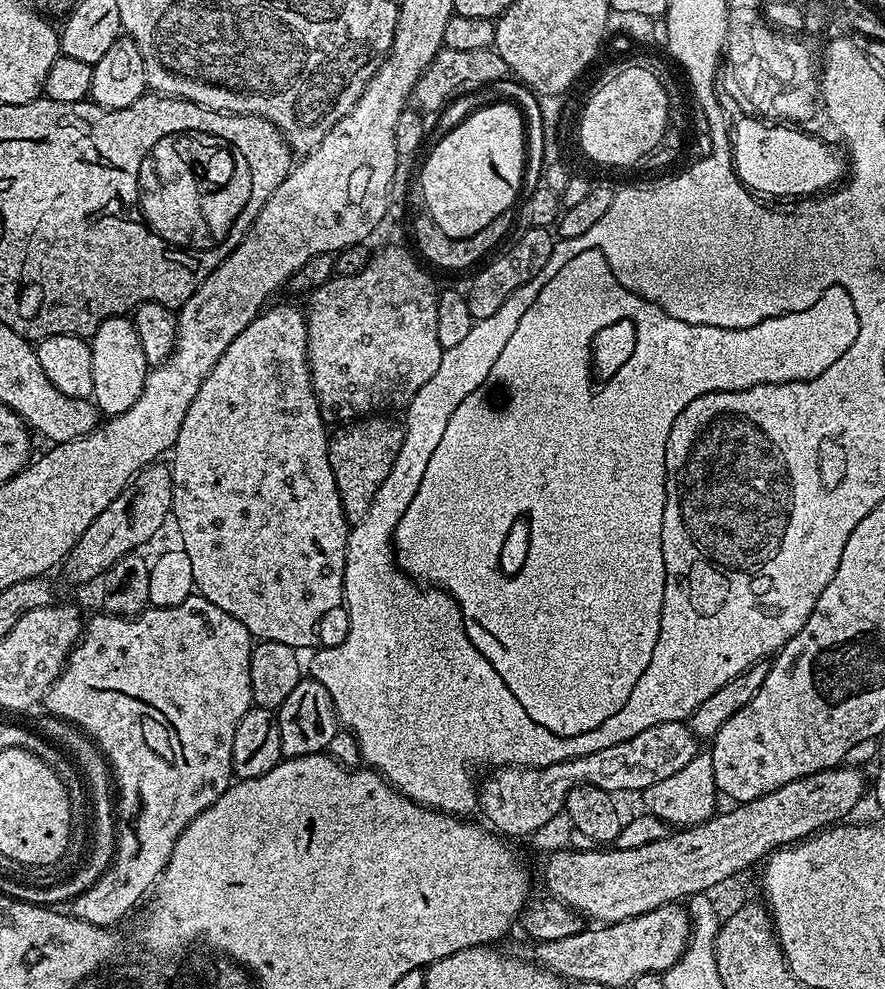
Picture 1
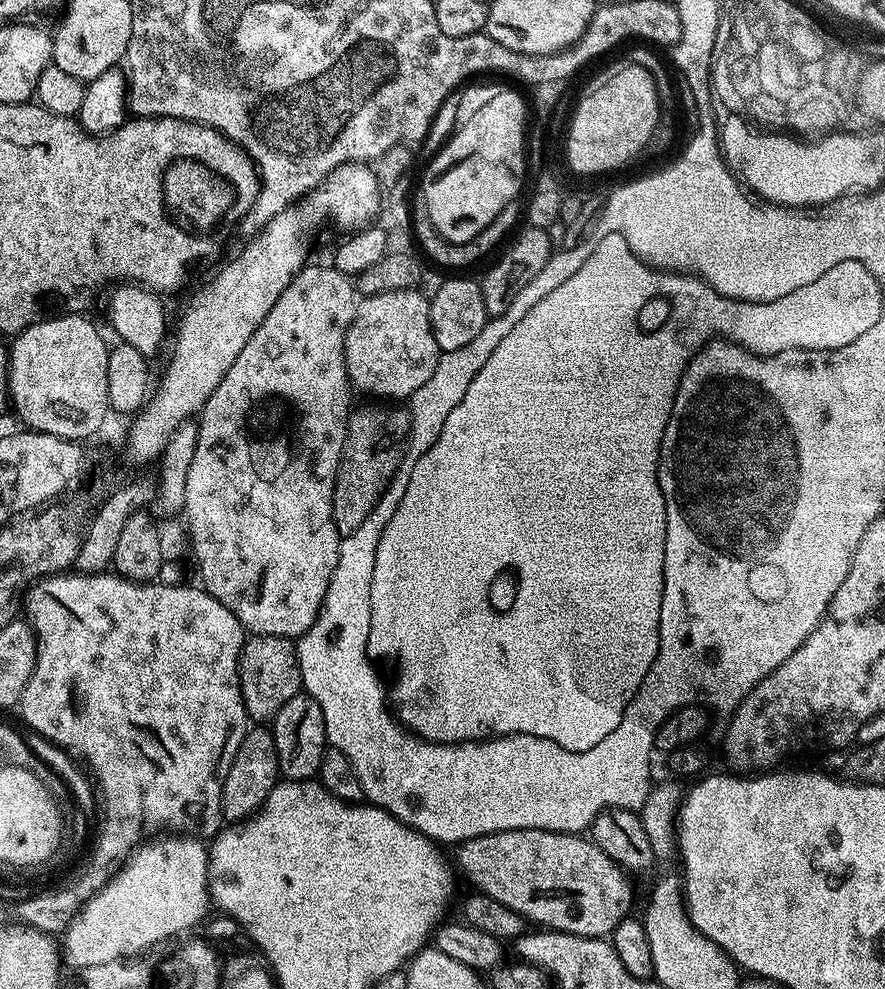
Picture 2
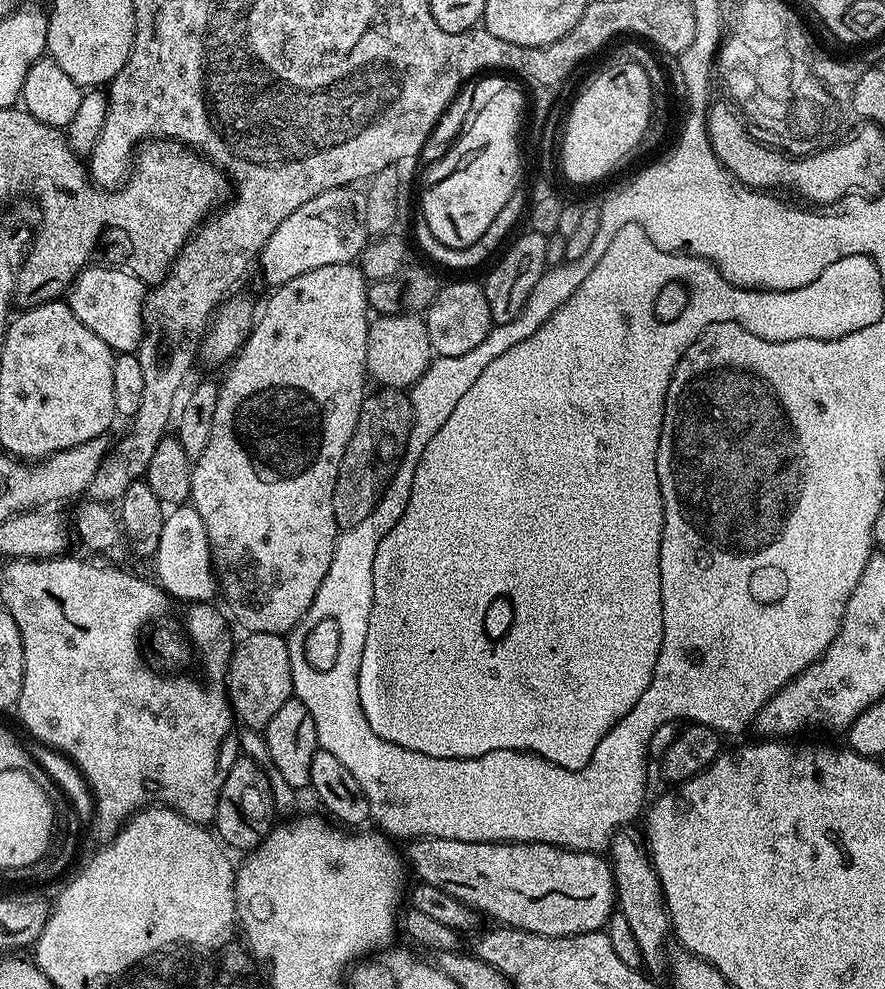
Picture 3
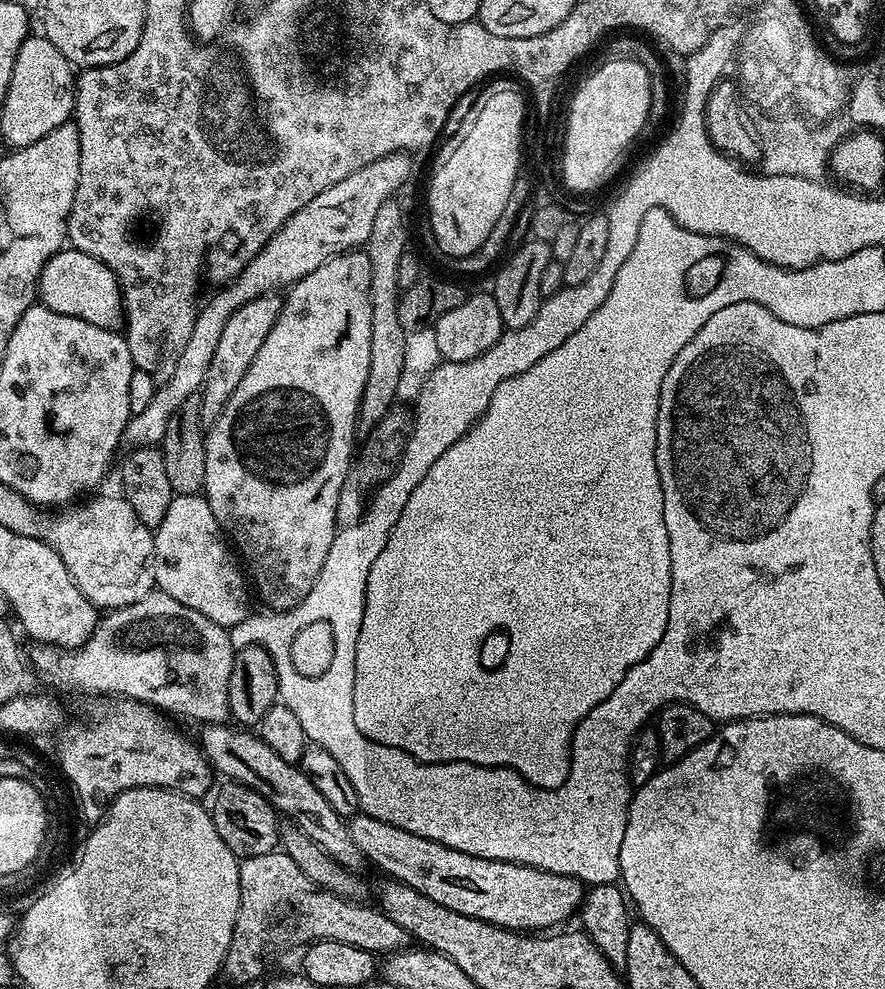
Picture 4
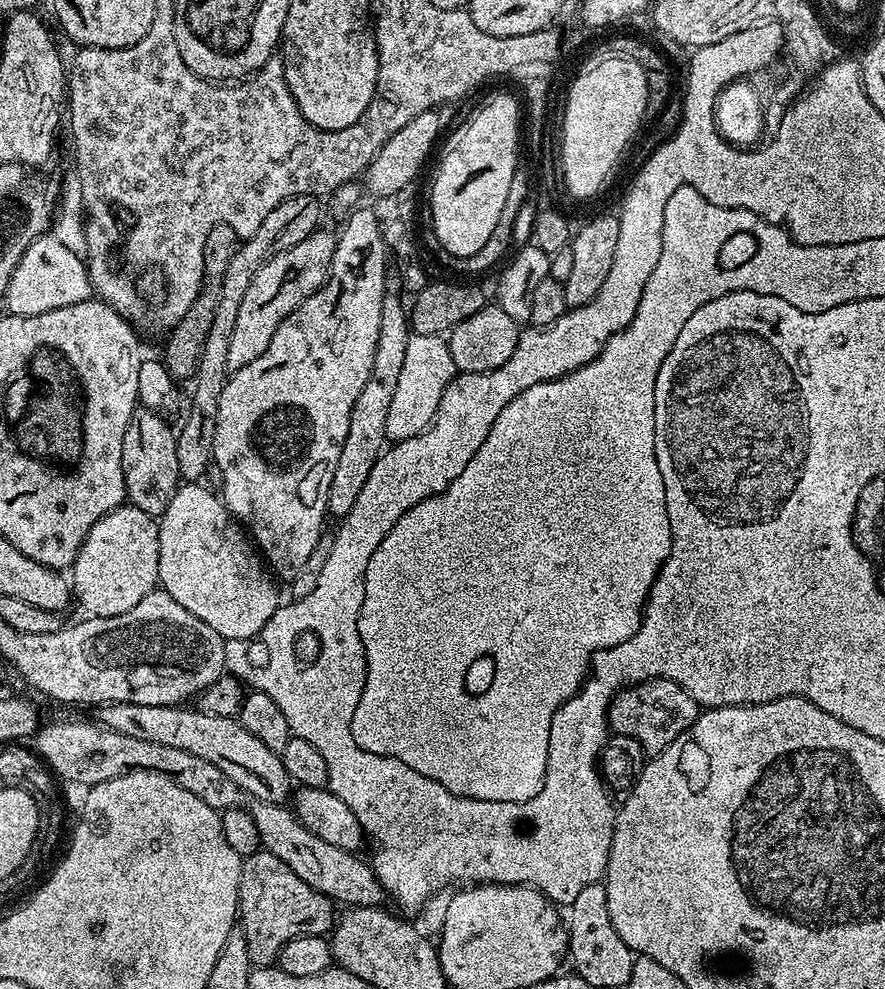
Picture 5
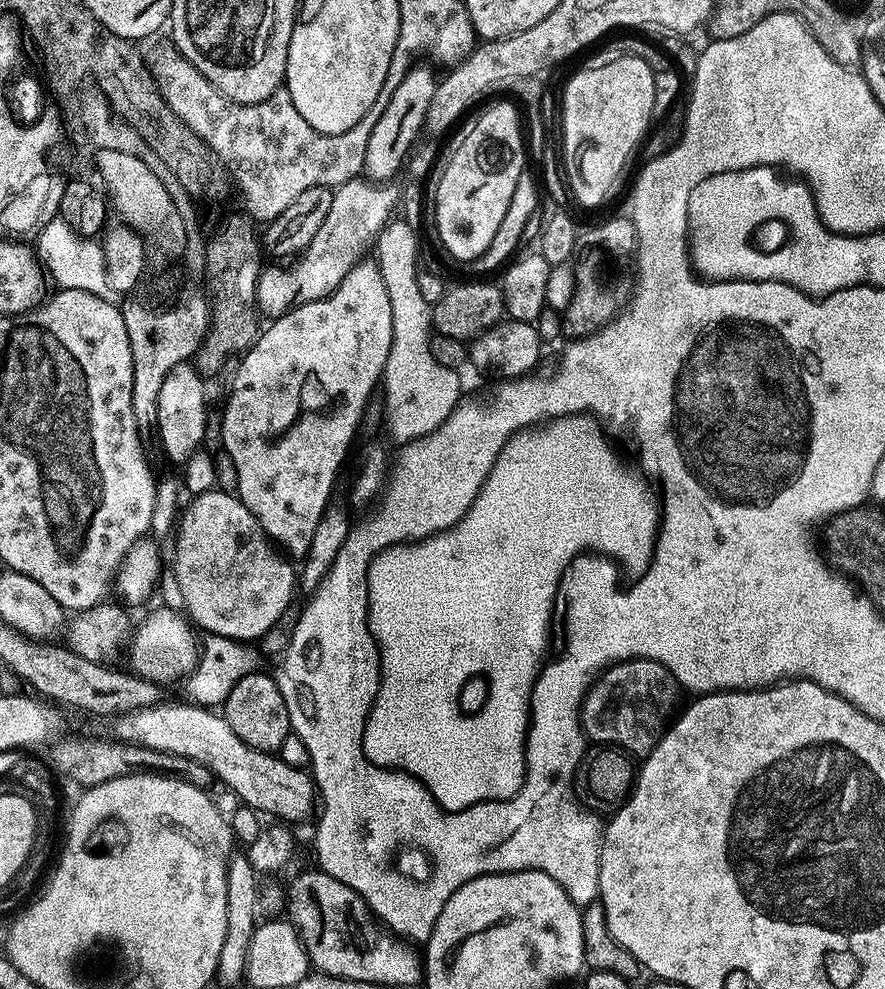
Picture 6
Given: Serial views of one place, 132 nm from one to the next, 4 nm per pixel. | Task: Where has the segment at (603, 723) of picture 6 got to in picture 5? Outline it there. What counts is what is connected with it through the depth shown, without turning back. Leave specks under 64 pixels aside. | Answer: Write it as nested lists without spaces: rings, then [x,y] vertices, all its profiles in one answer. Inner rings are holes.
[[[644,680],[641,684],[629,684],[617,692],[608,704],[608,727],[615,735],[634,738],[642,746],[645,757],[662,754],[674,738],[681,736],[700,717],[700,703],[678,682],[669,680]]]

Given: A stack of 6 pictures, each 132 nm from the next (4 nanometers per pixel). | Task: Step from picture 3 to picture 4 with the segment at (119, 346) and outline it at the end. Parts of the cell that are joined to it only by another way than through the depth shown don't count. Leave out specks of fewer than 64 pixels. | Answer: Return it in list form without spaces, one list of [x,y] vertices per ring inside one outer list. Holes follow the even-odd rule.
[[[71,246],[54,253],[40,271],[38,300],[43,307],[58,314],[82,318],[82,322],[90,322],[90,326],[120,330],[126,324],[124,295],[120,293],[116,275],[98,258],[82,254]]]

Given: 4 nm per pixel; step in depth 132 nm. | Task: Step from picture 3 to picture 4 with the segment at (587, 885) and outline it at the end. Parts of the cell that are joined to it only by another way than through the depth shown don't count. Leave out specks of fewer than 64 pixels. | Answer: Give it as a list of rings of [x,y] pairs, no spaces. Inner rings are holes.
[[[355,815],[348,820],[348,833],[354,838],[354,846],[362,850],[365,861],[381,868],[385,877],[401,880],[406,886],[418,890],[418,894],[427,894],[438,902],[438,906],[458,910],[458,914],[484,920],[497,928],[552,930],[555,924],[571,916],[573,919],[584,902],[586,888],[579,880],[550,874],[534,866],[478,858],[430,838],[410,834],[410,830],[390,826],[390,822],[378,818]]]

